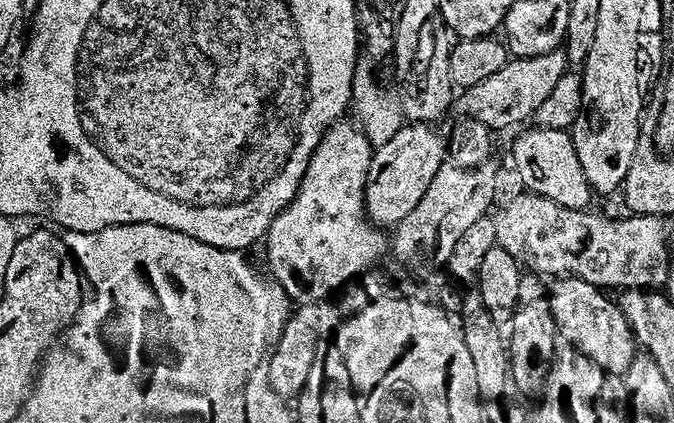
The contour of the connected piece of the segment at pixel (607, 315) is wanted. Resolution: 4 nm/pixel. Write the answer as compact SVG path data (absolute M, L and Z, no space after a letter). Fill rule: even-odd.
M561 277L550 288L551 309L554 312L556 329L561 339L570 340L579 351L577 353L590 361L597 369L610 376L613 374L622 376L638 355L638 339L619 303L615 299L610 300L607 296L609 295L603 289L576 277Z

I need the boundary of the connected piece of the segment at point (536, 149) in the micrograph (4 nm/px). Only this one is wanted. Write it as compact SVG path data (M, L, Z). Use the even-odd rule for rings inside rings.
M532 126L524 131L519 133L521 136L512 148L512 160L516 163L516 172L520 175L521 182L528 187L525 189L529 193L558 202L558 206L591 209L594 193L582 170L582 162L578 162L578 150L574 150L571 135L558 128L539 126Z

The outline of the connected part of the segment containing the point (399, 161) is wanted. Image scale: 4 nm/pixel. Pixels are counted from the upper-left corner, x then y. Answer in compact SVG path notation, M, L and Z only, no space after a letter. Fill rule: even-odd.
M409 123L386 146L376 148L372 154L372 165L366 182L364 205L368 208L369 217L377 225L388 228L401 224L410 214L414 214L418 202L426 198L426 190L430 190L430 182L438 178L438 170L450 156L450 144L436 133L431 124Z

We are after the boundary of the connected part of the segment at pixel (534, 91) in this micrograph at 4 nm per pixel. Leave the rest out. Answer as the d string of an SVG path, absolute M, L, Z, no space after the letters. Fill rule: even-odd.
M564 50L543 54L541 57L512 58L493 77L467 89L461 95L464 96L461 100L459 97L458 108L464 111L465 117L482 122L487 128L499 130L499 128L517 127L516 129L519 129L535 117L542 102L550 98L554 86L558 86L558 82L562 82L562 78L569 75L569 72L568 53Z

